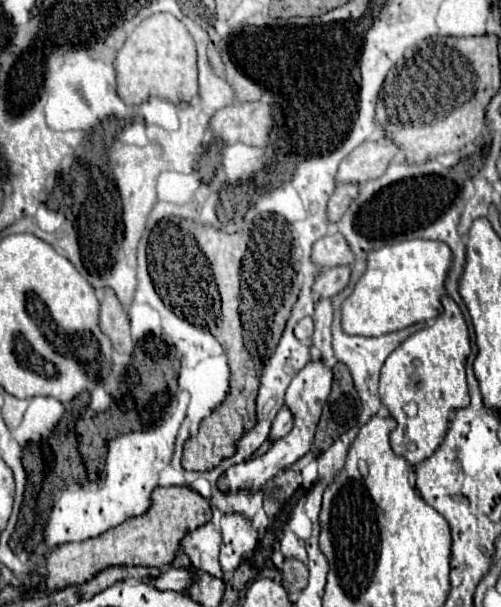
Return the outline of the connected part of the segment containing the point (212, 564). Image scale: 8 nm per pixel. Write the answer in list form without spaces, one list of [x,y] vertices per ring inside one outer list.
[[[206,522],[204,526],[200,526],[194,532],[188,532],[182,540],[180,540],[180,548],[182,552],[190,558],[190,564],[198,570],[204,570],[212,576],[222,578],[222,568],[218,564],[218,550],[220,550],[220,542],[222,536],[220,532],[214,528],[212,522]]]

